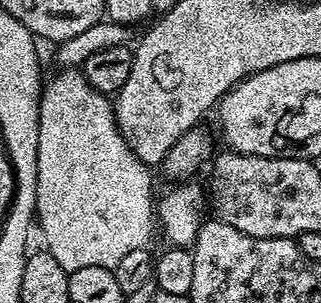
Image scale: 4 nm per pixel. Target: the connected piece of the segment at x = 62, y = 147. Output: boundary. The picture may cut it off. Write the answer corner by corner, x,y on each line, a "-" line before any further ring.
63,69
55,80
46,84
45,90
39,101
39,136
37,137
37,197
35,198
35,214
37,216
37,227
43,230
43,239
46,250
50,251
53,257
57,257
57,265
61,265
61,269
65,269
68,273
77,269
89,269
89,265
97,265
98,267
109,267
114,269
117,261
122,261
129,253
133,253
133,249
141,249
150,244
151,226
153,228
157,223
156,204
157,199
151,196
151,171
152,168
148,164
143,163
133,153
133,149
129,149
129,145
125,141
125,137
119,132
119,126
115,120
115,108
112,100
106,95
102,95
97,89
93,89
93,85
89,85
89,81
79,69

